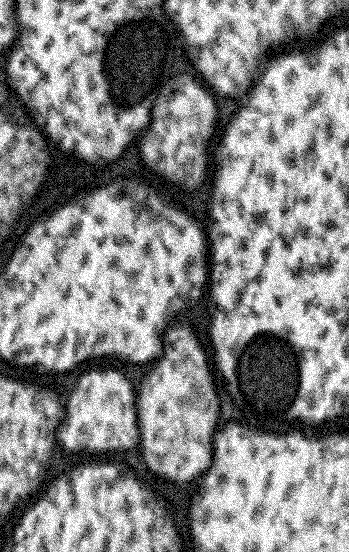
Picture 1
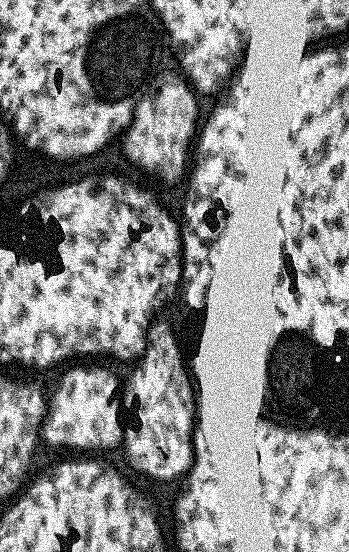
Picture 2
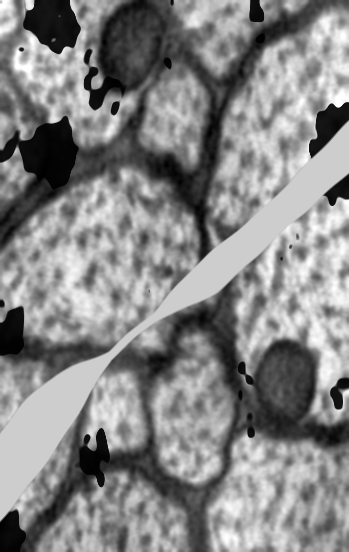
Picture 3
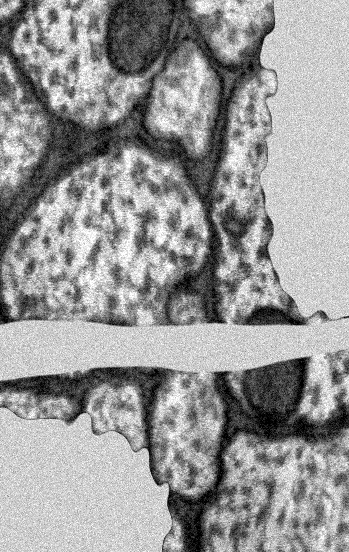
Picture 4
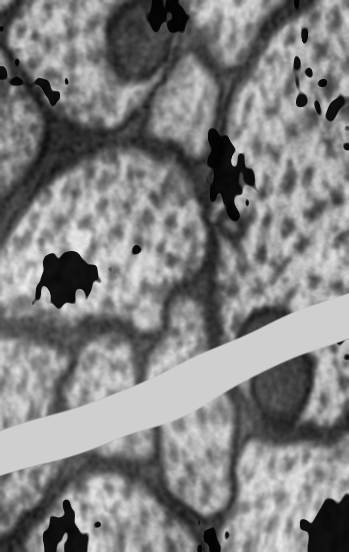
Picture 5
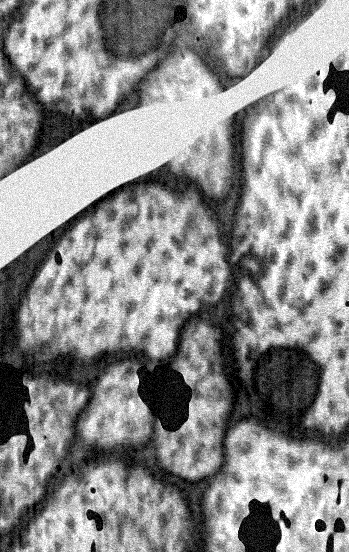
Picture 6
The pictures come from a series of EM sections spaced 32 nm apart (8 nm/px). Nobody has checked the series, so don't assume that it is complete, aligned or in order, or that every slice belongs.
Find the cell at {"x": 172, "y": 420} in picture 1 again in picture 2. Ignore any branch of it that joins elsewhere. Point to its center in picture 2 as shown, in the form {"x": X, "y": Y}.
{"x": 159, "y": 399}

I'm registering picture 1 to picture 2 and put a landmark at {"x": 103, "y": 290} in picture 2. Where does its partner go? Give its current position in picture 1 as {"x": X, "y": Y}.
{"x": 122, "y": 290}

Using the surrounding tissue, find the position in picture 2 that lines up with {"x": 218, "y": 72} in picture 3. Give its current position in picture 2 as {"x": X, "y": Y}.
{"x": 207, "y": 81}

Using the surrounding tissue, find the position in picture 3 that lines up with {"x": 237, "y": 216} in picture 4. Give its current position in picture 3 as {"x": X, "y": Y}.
{"x": 230, "y": 222}

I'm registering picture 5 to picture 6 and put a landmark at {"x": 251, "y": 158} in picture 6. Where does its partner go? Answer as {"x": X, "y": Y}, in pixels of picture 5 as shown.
{"x": 234, "y": 122}

